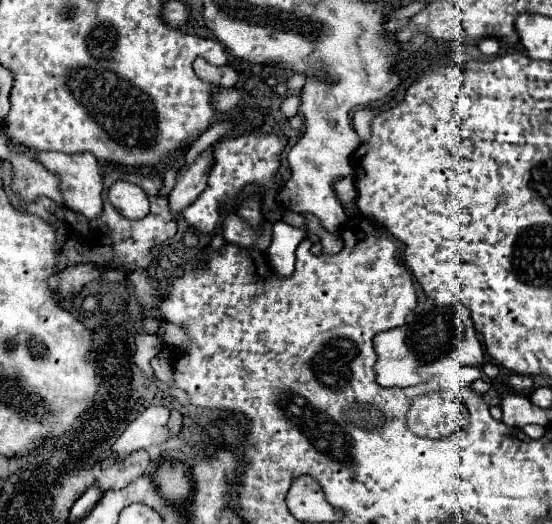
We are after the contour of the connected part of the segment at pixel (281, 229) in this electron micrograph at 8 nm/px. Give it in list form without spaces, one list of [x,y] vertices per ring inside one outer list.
[[[282,220],[274,224],[272,232],[272,244],[266,250],[266,260],[276,276],[288,278],[294,272],[294,250],[300,240],[306,238],[306,232]]]

